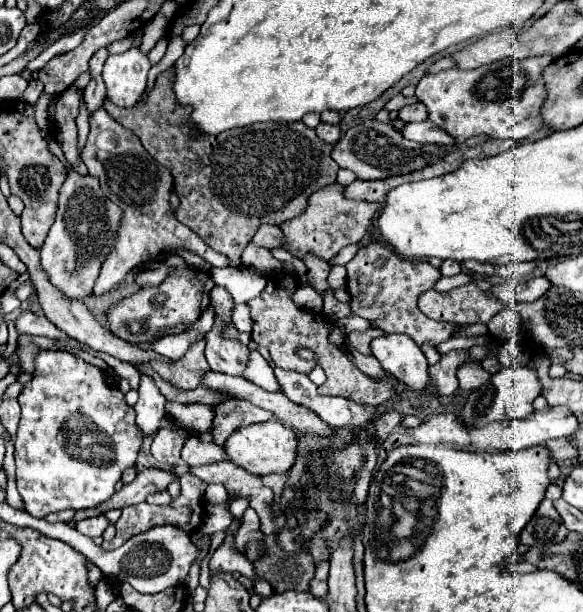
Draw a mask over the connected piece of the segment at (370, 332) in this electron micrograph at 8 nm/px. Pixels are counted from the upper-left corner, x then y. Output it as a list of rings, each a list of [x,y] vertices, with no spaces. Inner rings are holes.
[[[368,327],[366,331],[354,331],[348,335],[348,343],[352,349],[360,349],[364,355],[370,353],[370,343],[372,339],[384,335],[380,329],[374,329],[374,327]]]

